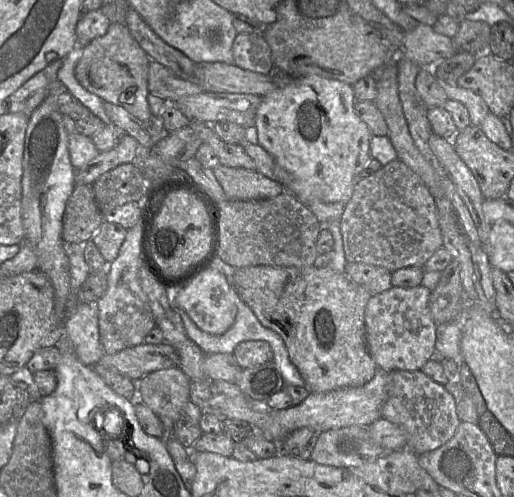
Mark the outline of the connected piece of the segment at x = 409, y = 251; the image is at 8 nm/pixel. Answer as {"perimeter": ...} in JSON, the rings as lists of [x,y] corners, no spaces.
{"perimeter":[[[398,158],[356,183],[341,216],[340,231],[346,262],[376,265],[390,272],[411,266],[423,267],[443,244],[433,194],[420,177]]]}

